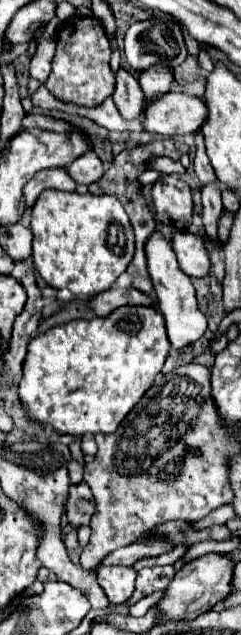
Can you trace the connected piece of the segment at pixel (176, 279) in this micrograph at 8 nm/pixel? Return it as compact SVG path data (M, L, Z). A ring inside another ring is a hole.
M153 232L151 234L151 238L147 240L147 246L145 246L145 252L147 252L149 276L153 280L153 288L155 288L157 300L159 300L159 310L165 316L165 322L167 322L169 340L171 340L173 348L183 350L185 346L191 346L193 342L197 342L205 334L207 318L197 306L195 288L191 284L191 278L185 272L179 270L177 256L175 256L171 244L163 238L161 232Z

